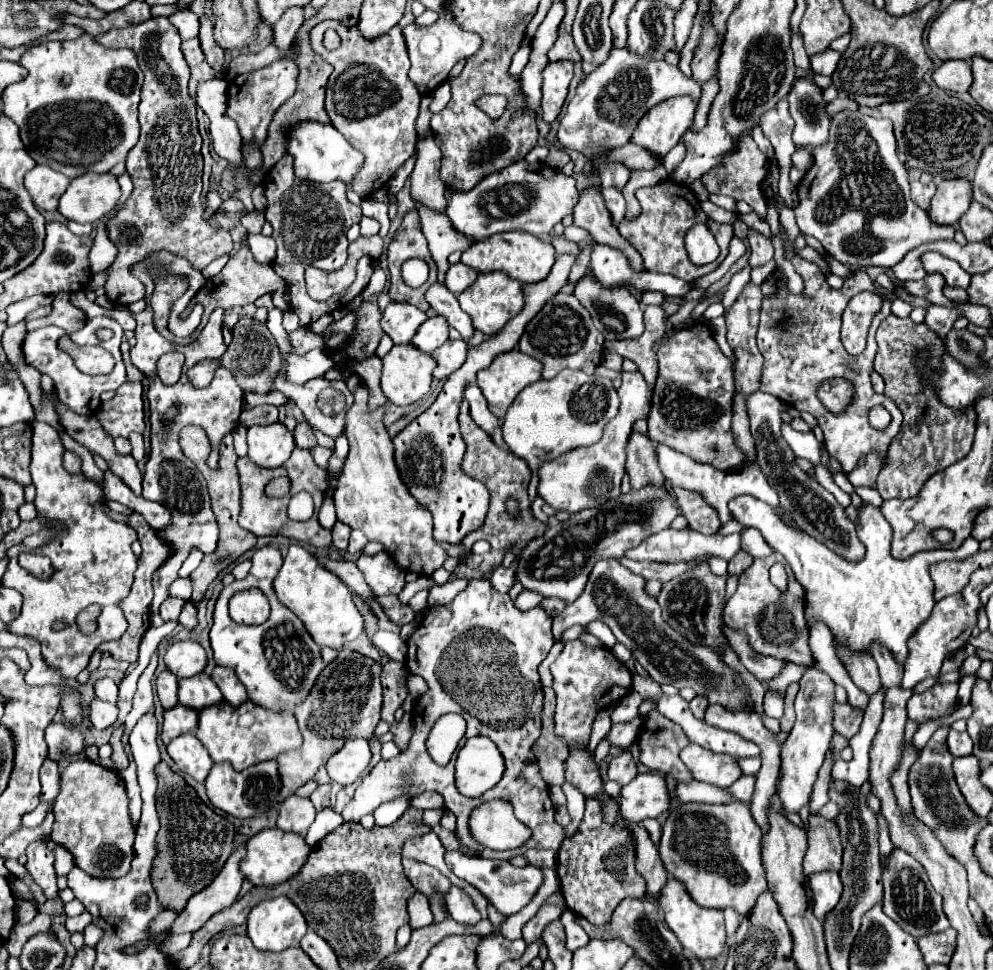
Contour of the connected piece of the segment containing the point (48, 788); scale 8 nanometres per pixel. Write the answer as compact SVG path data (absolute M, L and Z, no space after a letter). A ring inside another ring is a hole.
M50 759L44 761L42 769L40 769L40 777L42 777L42 793L40 793L40 801L54 801L56 795L60 793L60 773L58 773L58 765Z

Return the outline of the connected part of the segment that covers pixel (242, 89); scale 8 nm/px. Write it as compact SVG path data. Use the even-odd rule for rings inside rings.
M282 57L268 67L258 71L238 75L228 85L228 117L238 123L240 135L244 143L258 143L262 145L268 137L268 127L276 109L296 91L298 67L294 59Z

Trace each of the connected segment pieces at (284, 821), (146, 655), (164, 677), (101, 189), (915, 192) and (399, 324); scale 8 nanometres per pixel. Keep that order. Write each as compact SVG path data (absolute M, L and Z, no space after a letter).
M290 795L282 801L278 813L278 827L286 833L304 835L316 817L316 809L310 799Z
M166 621L164 625L160 625L160 627L150 627L150 629L144 633L142 643L140 643L140 657L138 657L138 665L136 665L136 669L138 669L140 673L148 667L150 657L154 655L156 647L160 645L160 641L162 641L166 635L170 635L170 633L174 631L174 627L176 627L176 623Z
M162 671L156 677L156 691L164 709L170 709L178 703L178 677L170 671Z
M84 173L74 177L60 197L58 211L76 223L94 223L110 213L120 199L120 185L112 173Z
M914 181L914 183L910 183L910 187L912 187L912 199L914 199L914 203L920 209L928 209L930 207L930 199L934 195L934 183L922 185L920 181Z
M392 301L382 313L382 329L392 337L394 343L408 343L426 319L426 313L418 307Z

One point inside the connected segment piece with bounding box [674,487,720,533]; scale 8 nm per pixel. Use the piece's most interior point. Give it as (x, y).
(700, 517)

